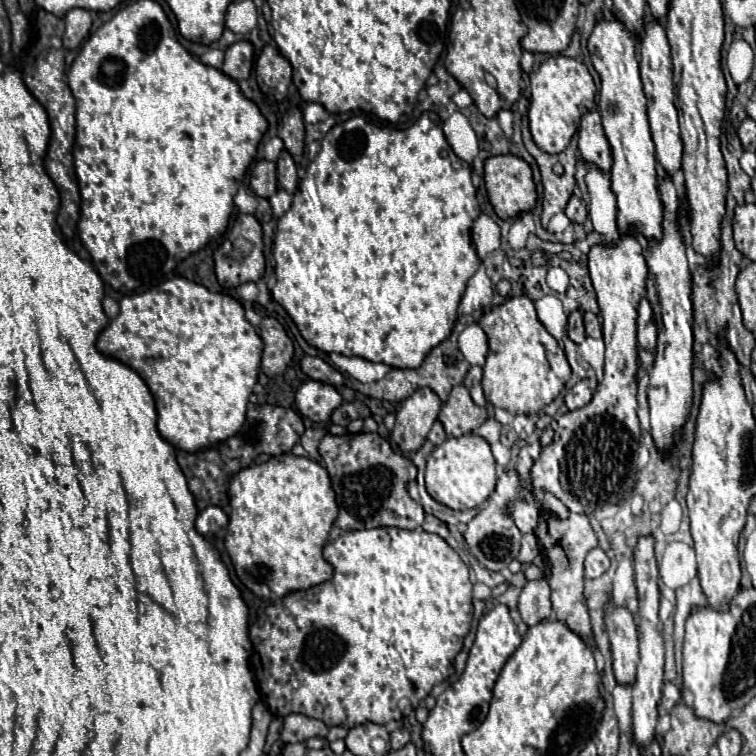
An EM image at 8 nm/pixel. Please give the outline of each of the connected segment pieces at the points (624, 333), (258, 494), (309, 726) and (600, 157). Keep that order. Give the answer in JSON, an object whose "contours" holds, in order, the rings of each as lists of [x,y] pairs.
{"contours":[[[[634,232],[620,234],[616,244],[594,244],[588,252],[588,268],[592,276],[592,284],[598,296],[598,306],[602,314],[604,328],[604,344],[606,344],[606,364],[604,364],[604,380],[594,392],[594,398],[586,408],[578,412],[566,412],[558,420],[558,428],[554,432],[554,440],[540,452],[540,458],[532,466],[532,486],[536,498],[542,502],[542,490],[550,490],[558,496],[568,510],[578,514],[592,514],[604,502],[622,502],[624,496],[634,488],[638,480],[634,456],[640,442],[640,424],[636,416],[636,368],[638,368],[638,352],[636,352],[636,308],[646,290],[646,260],[642,256],[642,246]]],[[[292,454],[270,458],[264,464],[254,464],[238,472],[230,482],[228,496],[232,512],[224,546],[232,558],[238,578],[248,590],[252,590],[256,596],[274,600],[290,592],[308,590],[332,578],[332,568],[322,558],[322,548],[326,544],[332,522],[338,516],[338,506],[328,472],[320,464]]],[[[288,714],[284,718],[284,726],[280,732],[282,742],[306,742],[308,738],[324,738],[328,734],[328,726],[320,720],[302,716],[302,714]]],[[[590,110],[582,116],[578,136],[580,136],[578,150],[580,150],[582,158],[588,164],[596,164],[600,170],[608,172],[612,168],[612,152],[610,152],[606,134],[604,134],[602,118],[600,118],[598,110]]]]}

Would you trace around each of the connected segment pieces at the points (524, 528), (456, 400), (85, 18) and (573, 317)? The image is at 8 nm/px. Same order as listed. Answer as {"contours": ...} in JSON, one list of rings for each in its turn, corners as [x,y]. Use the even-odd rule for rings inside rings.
{"contours":[[[[510,502],[508,504],[508,514],[512,516],[512,520],[516,522],[516,526],[522,534],[534,532],[536,520],[538,520],[538,508],[528,506],[526,502]]],[[[454,386],[440,410],[438,420],[444,424],[448,436],[464,436],[472,434],[486,422],[486,408],[476,406],[464,386]]],[[[82,8],[70,10],[64,20],[66,20],[66,32],[62,36],[62,42],[66,50],[74,50],[84,42],[84,38],[88,38],[92,20],[88,10],[82,10]]],[[[574,310],[570,316],[568,316],[568,336],[580,344],[586,334],[584,334],[584,322],[582,322],[582,312],[580,310]]]]}

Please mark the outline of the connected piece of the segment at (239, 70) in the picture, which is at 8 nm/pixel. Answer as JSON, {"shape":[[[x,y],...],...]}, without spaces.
{"shape":[[[240,40],[226,50],[222,72],[236,82],[246,80],[252,70],[252,60],[254,60],[254,46],[248,40]]]}

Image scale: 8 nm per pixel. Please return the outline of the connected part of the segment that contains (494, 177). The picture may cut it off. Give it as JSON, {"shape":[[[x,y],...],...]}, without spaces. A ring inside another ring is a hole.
{"shape":[[[498,154],[498,156],[490,156],[484,162],[484,182],[486,182],[486,192],[488,192],[488,200],[494,208],[494,212],[506,220],[512,216],[518,216],[522,212],[528,212],[534,208],[536,204],[536,186],[532,180],[532,170],[530,166],[514,156],[514,154]]]}

